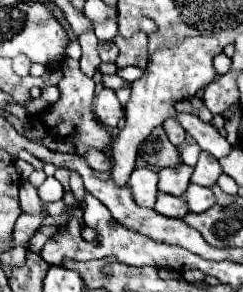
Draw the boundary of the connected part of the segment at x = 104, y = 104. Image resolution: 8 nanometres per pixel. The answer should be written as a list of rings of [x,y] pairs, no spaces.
[[[110,88],[100,90],[100,94],[94,100],[94,112],[96,112],[98,120],[110,128],[116,128],[120,118],[124,118],[124,106],[118,102],[114,90],[110,90]]]

